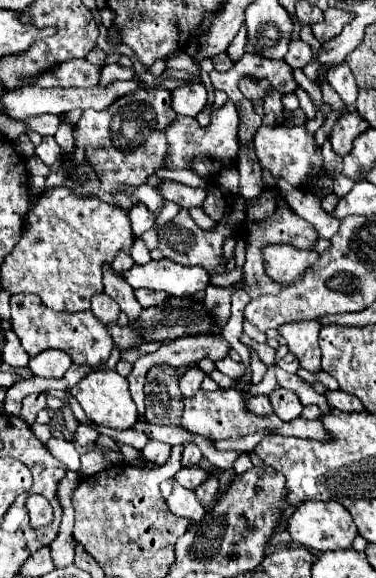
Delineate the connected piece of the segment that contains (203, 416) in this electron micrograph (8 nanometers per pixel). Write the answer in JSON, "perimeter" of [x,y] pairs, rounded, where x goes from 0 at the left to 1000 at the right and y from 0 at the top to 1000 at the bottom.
{"perimeter":[[[614,670],[614,673],[572,673],[572,676],[545,676],[529,673],[519,680],[519,687],[503,687],[503,694],[492,694],[492,711],[481,718],[481,739],[551,756],[556,763],[588,763],[588,760],[641,760],[652,753],[668,753],[678,746],[710,746],[721,753],[769,753],[769,756],[816,756],[816,760],[848,760],[859,763],[864,742],[854,725],[806,725],[790,721],[779,728],[747,728],[731,715],[715,721],[684,721],[678,715],[662,715],[662,708],[646,701],[646,683],[636,673]]]}

